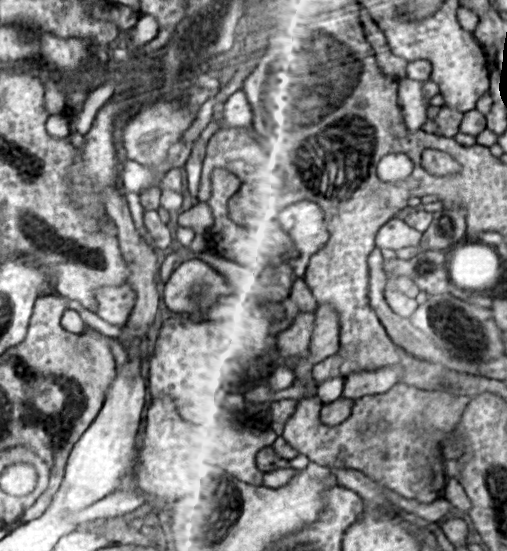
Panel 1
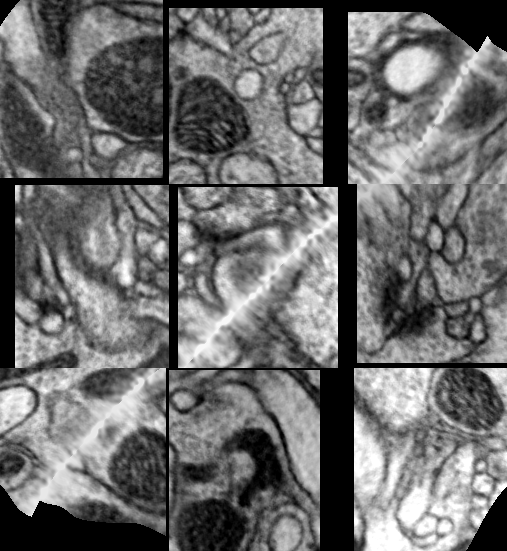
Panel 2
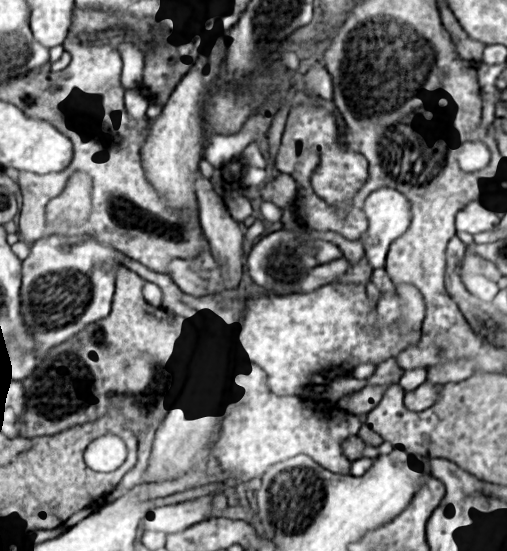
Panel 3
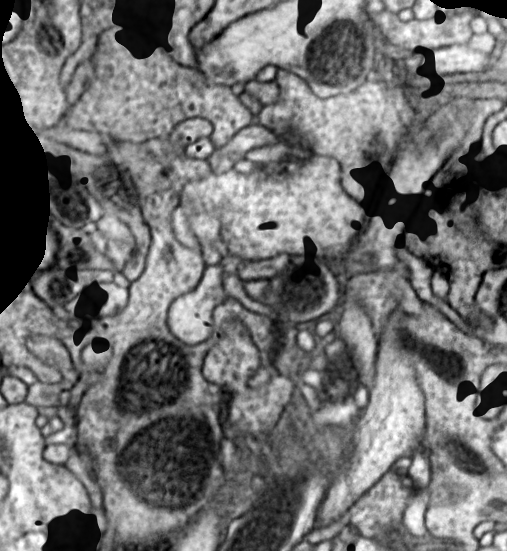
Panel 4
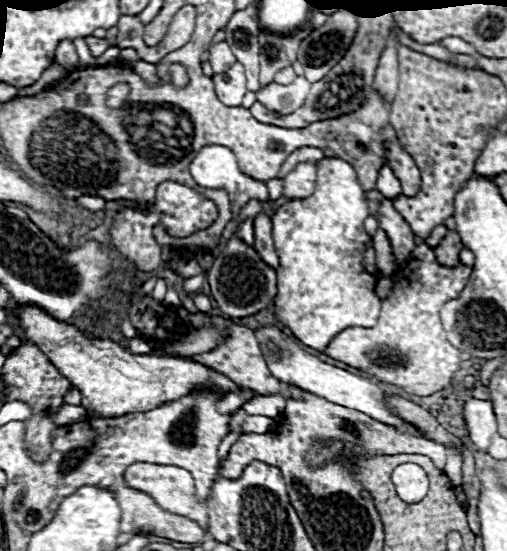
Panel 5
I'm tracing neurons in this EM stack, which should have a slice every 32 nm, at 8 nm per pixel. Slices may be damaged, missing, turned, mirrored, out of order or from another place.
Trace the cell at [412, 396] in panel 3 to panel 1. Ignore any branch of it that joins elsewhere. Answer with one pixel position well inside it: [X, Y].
[332, 415]

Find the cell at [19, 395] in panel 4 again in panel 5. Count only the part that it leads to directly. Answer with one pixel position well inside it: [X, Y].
[133, 2]

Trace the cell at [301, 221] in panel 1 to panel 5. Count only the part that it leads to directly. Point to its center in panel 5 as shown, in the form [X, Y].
[216, 167]

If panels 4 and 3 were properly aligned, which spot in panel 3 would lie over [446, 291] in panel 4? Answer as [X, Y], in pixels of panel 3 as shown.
[144, 288]

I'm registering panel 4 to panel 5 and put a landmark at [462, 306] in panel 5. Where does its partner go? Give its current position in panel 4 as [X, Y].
[315, 76]

